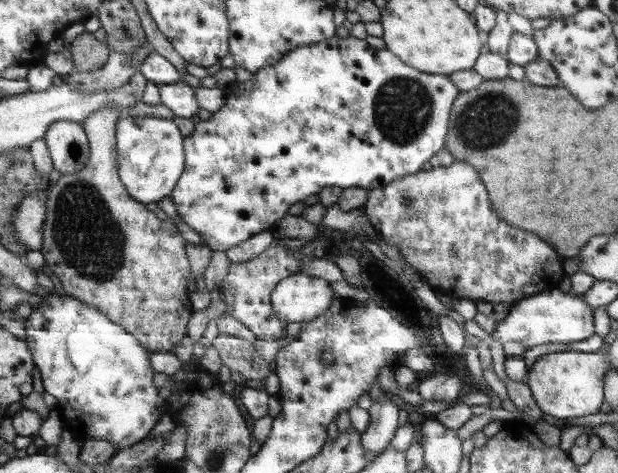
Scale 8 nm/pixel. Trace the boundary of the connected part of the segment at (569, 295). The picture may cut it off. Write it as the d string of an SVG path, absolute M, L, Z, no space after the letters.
M559 288L516 302L511 306L509 314L503 320L499 320L495 330L489 333L503 346L508 342L521 342L525 350L529 350L541 344L559 343L564 346L585 340L595 334L593 322L593 309L585 303L585 298L573 291L564 292Z

